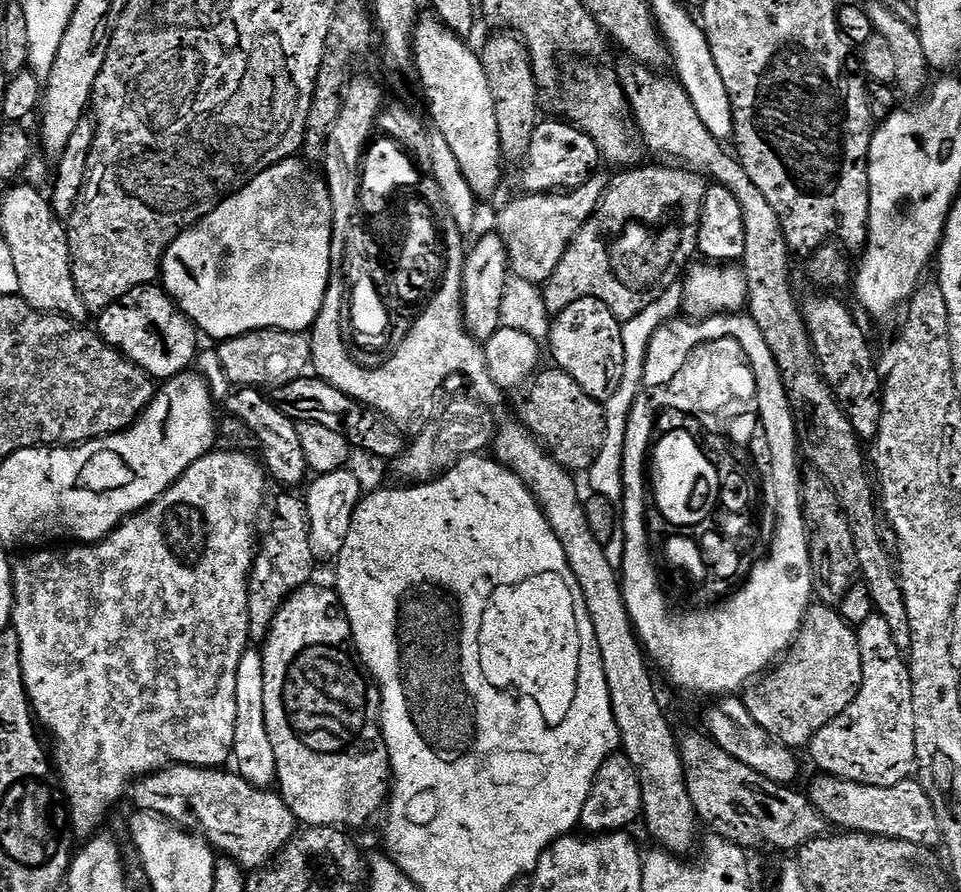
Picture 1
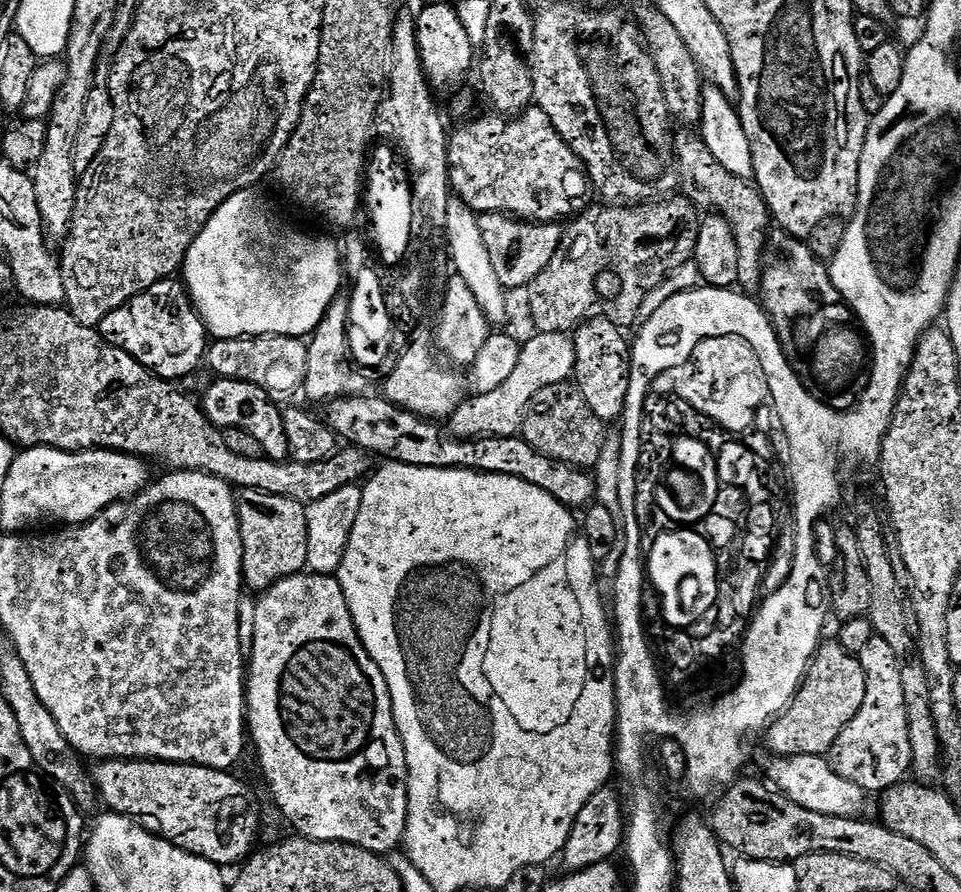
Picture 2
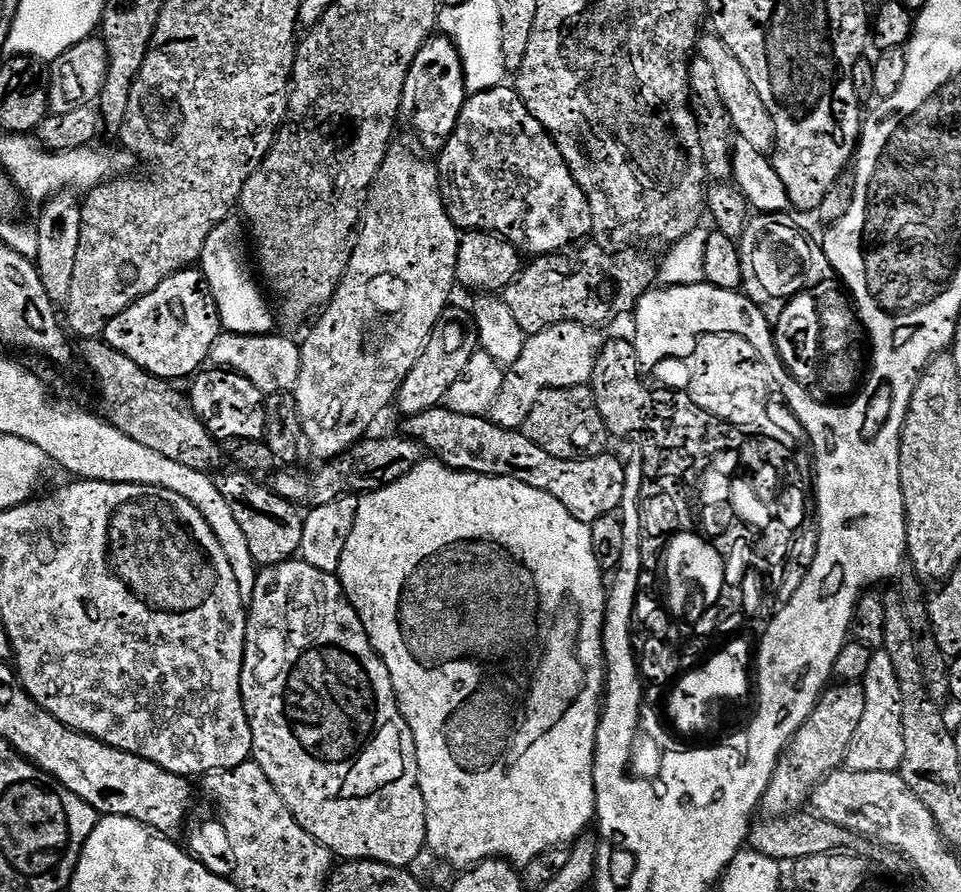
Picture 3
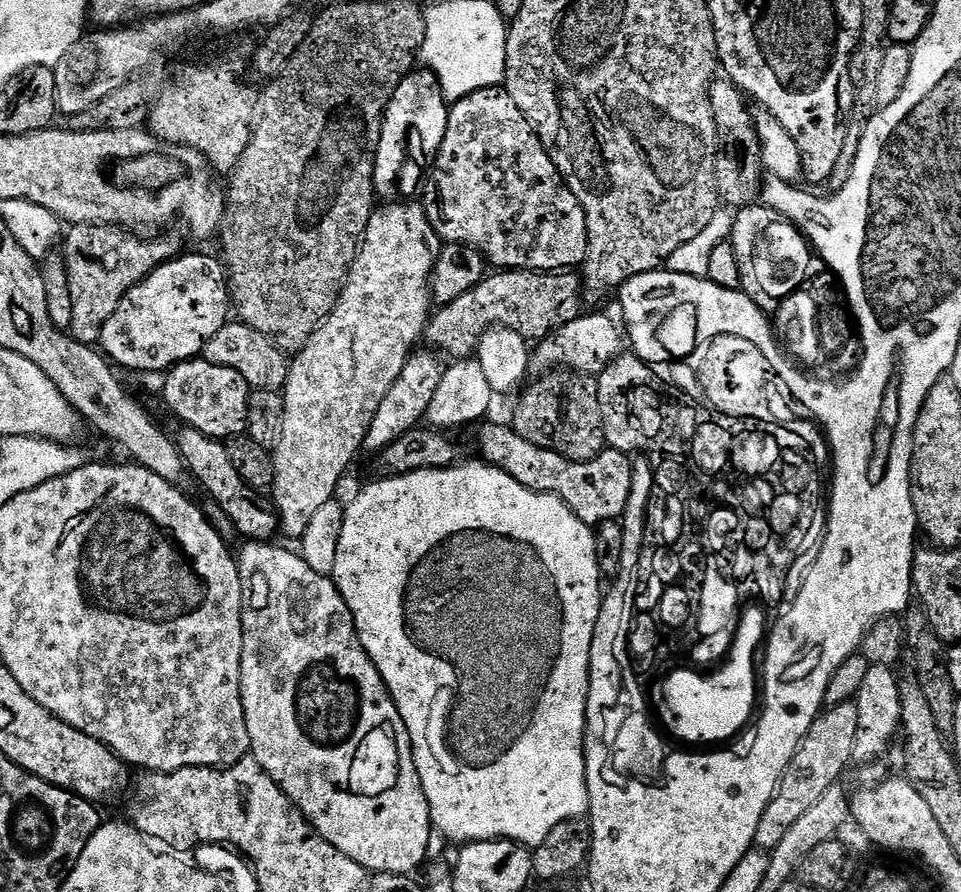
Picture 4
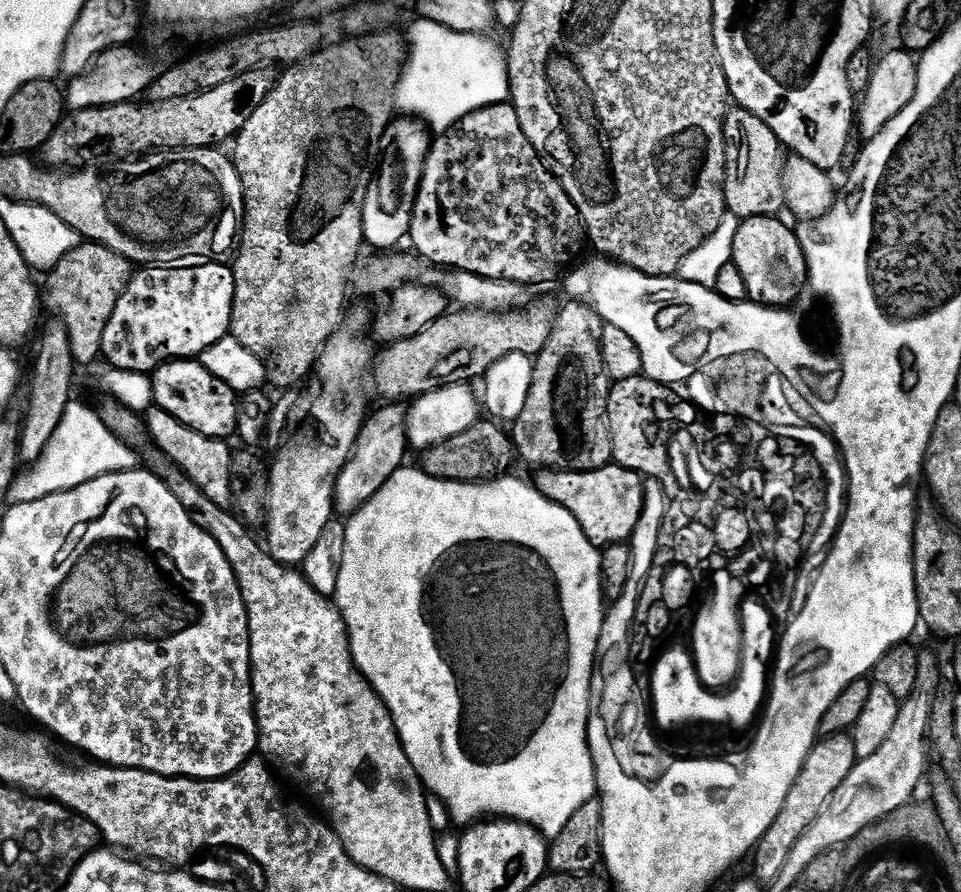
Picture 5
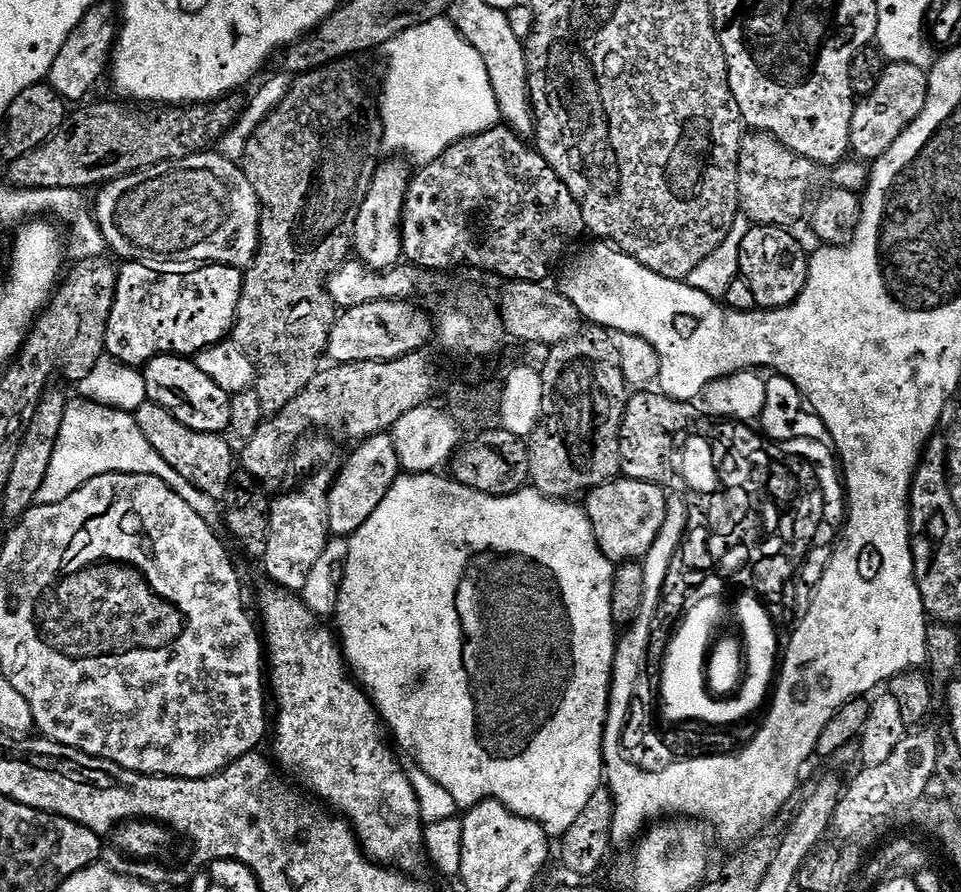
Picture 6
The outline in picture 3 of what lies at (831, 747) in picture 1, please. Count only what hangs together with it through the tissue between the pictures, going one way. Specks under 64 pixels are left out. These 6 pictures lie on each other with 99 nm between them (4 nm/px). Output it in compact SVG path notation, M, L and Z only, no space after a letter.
M873 651L870 670L866 670L862 683L866 694L866 714L862 714L862 722L858 722L858 730L848 747L847 771L899 773L906 742L902 726L902 690L898 690L898 674L894 674L890 654Z

